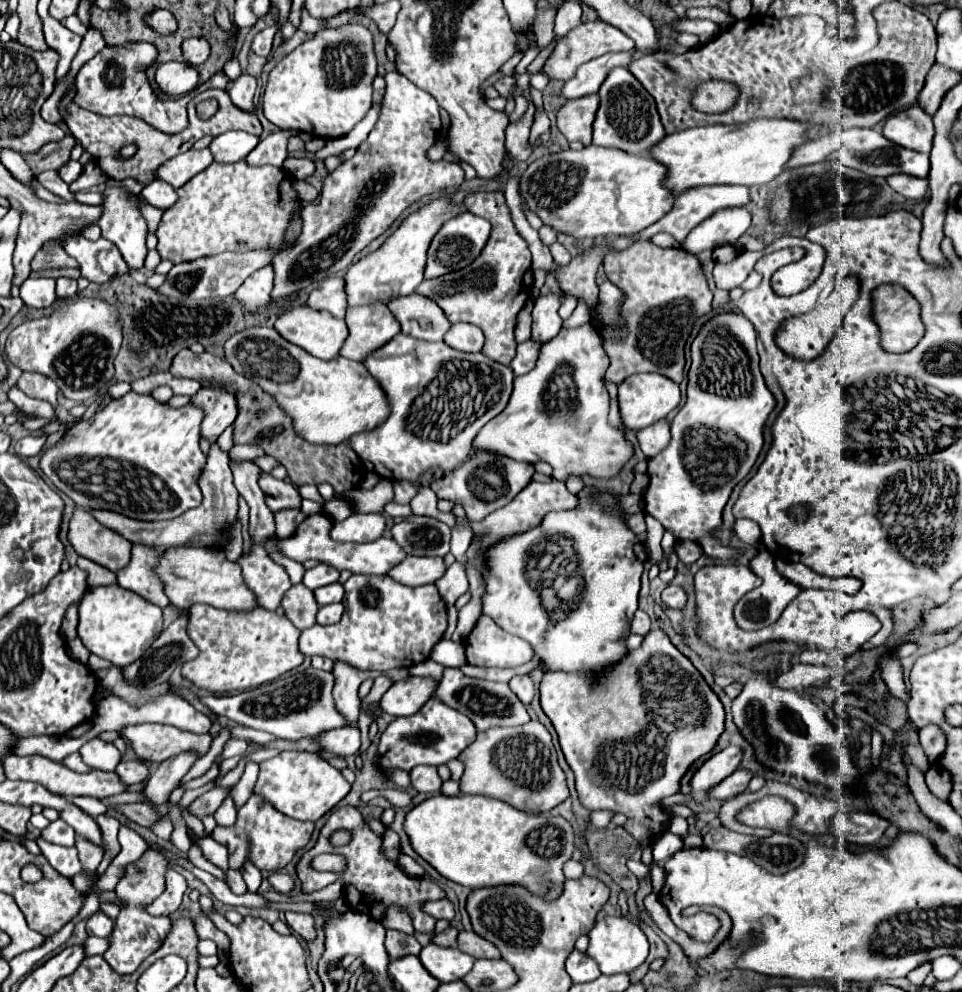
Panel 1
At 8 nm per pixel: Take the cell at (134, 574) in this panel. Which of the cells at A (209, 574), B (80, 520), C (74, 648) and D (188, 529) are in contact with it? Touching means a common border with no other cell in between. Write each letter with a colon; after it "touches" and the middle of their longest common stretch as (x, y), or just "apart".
A: touches (160, 579)
B: touches (127, 563)
C: apart
D: touches (149, 546)

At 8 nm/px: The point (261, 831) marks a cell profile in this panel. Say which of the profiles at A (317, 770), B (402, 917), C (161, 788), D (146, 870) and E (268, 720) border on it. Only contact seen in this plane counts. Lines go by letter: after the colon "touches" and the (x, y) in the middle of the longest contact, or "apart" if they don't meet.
A: touches (281, 810)
B: apart
C: apart
D: apart
E: apart

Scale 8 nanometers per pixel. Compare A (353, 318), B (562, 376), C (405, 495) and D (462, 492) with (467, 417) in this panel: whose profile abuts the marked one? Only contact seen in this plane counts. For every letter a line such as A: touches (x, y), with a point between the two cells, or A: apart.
A: touches (381, 346)
B: touches (496, 415)
C: touches (405, 479)
D: touches (460, 461)

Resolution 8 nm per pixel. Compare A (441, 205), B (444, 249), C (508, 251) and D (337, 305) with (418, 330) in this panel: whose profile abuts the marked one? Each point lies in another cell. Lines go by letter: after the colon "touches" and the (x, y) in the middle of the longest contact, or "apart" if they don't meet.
A: touches (401, 296)
B: apart
C: touches (436, 304)
D: apart

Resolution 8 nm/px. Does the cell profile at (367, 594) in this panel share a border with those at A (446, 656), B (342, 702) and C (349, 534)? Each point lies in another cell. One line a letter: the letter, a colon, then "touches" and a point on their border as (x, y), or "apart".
A: touches (434, 646)
B: touches (357, 668)
C: apart

